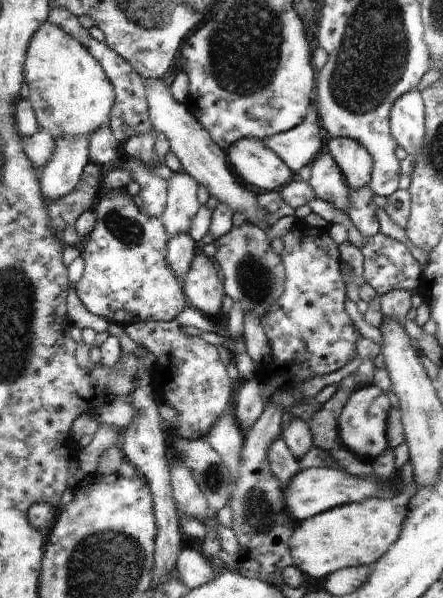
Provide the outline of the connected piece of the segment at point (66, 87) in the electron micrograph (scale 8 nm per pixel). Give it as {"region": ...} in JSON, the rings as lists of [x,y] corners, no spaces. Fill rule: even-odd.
{"region":[[[42,22],[28,43],[24,62],[24,80],[29,87],[29,102],[36,114],[38,124],[45,128],[55,139],[60,136],[84,136],[89,138],[102,125],[108,124],[115,92],[108,76],[100,63],[70,34],[52,24]]]}

